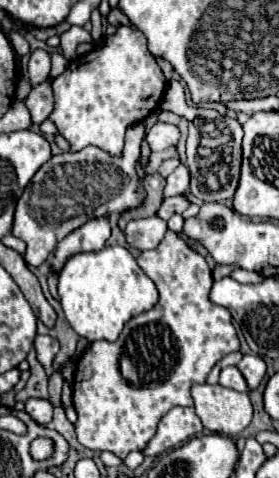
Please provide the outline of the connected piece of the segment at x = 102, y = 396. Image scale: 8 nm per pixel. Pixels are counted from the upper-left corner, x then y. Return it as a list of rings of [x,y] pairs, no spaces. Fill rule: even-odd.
[[[167,230],[163,240],[153,250],[143,250],[137,258],[143,272],[155,282],[159,290],[159,302],[149,312],[143,312],[129,320],[115,342],[91,342],[83,356],[75,364],[73,380],[73,406],[79,414],[75,428],[77,440],[89,450],[109,450],[119,458],[127,458],[133,450],[143,450],[155,436],[159,420],[175,406],[193,406],[189,388],[203,384],[211,368],[227,354],[239,350],[239,338],[231,324],[227,308],[211,304],[209,292],[213,284],[211,270],[205,258],[191,250],[189,244],[179,238],[177,232]],[[123,362],[131,362],[129,374],[123,374]]]

